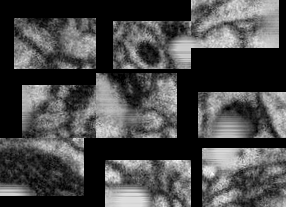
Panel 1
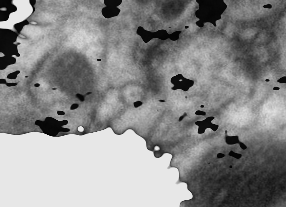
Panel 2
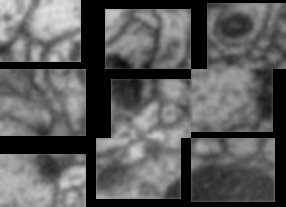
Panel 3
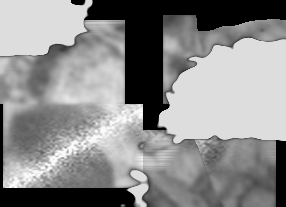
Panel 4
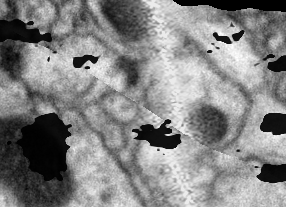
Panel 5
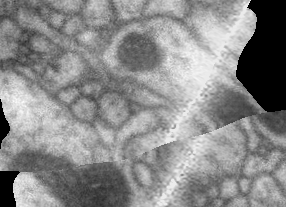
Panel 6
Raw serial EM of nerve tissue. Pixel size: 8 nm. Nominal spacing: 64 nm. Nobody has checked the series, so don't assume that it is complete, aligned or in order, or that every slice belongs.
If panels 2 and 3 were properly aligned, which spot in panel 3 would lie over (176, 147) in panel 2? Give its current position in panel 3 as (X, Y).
(171, 156)

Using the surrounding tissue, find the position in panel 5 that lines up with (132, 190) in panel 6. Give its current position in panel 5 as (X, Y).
(28, 115)

